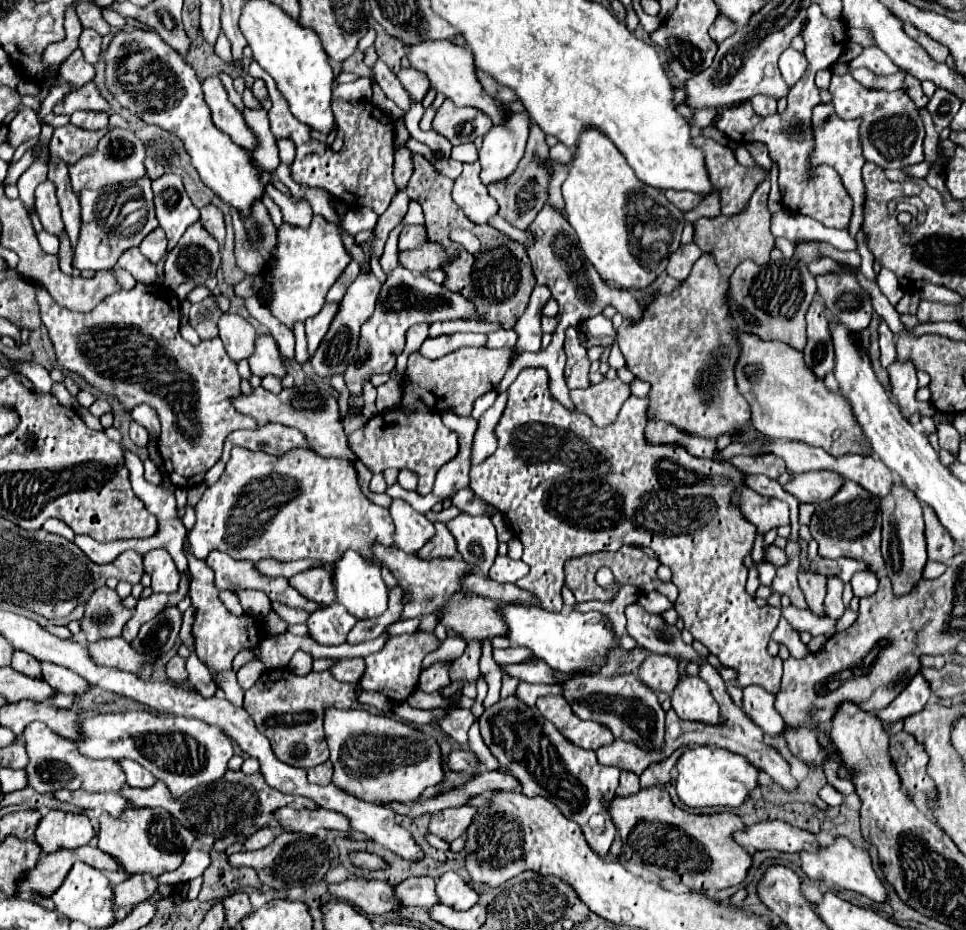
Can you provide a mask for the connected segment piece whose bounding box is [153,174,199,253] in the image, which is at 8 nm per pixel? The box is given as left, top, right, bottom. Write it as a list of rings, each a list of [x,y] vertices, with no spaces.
[[[163,174],[153,180],[157,220],[167,232],[167,253],[177,244],[183,232],[199,220],[199,210],[191,204],[183,180],[177,174]]]

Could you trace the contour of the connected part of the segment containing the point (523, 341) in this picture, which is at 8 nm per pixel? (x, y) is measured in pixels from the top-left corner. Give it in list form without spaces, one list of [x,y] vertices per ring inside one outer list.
[[[535,286],[527,312],[519,318],[519,322],[515,324],[515,332],[517,332],[516,352],[513,354],[512,360],[516,360],[523,352],[537,352],[541,350],[541,312],[547,304],[547,300],[551,298],[551,292],[547,286]]]

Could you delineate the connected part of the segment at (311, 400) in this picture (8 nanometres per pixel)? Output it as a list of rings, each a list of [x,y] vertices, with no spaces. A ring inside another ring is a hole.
[[[315,382],[305,386],[295,386],[295,388],[283,388],[281,394],[271,394],[265,388],[255,388],[251,396],[241,394],[239,398],[235,398],[235,408],[255,418],[259,426],[283,424],[301,430],[305,438],[313,444],[313,450],[321,456],[333,456],[333,458],[355,462],[351,448],[347,448],[347,436],[343,432],[343,424],[339,418],[337,398],[329,390],[331,388],[327,384],[315,384]]]

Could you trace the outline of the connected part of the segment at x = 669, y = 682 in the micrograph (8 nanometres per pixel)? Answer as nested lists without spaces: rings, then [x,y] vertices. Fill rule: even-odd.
[[[647,654],[639,668],[639,678],[655,692],[671,694],[679,682],[679,662],[663,654]]]

